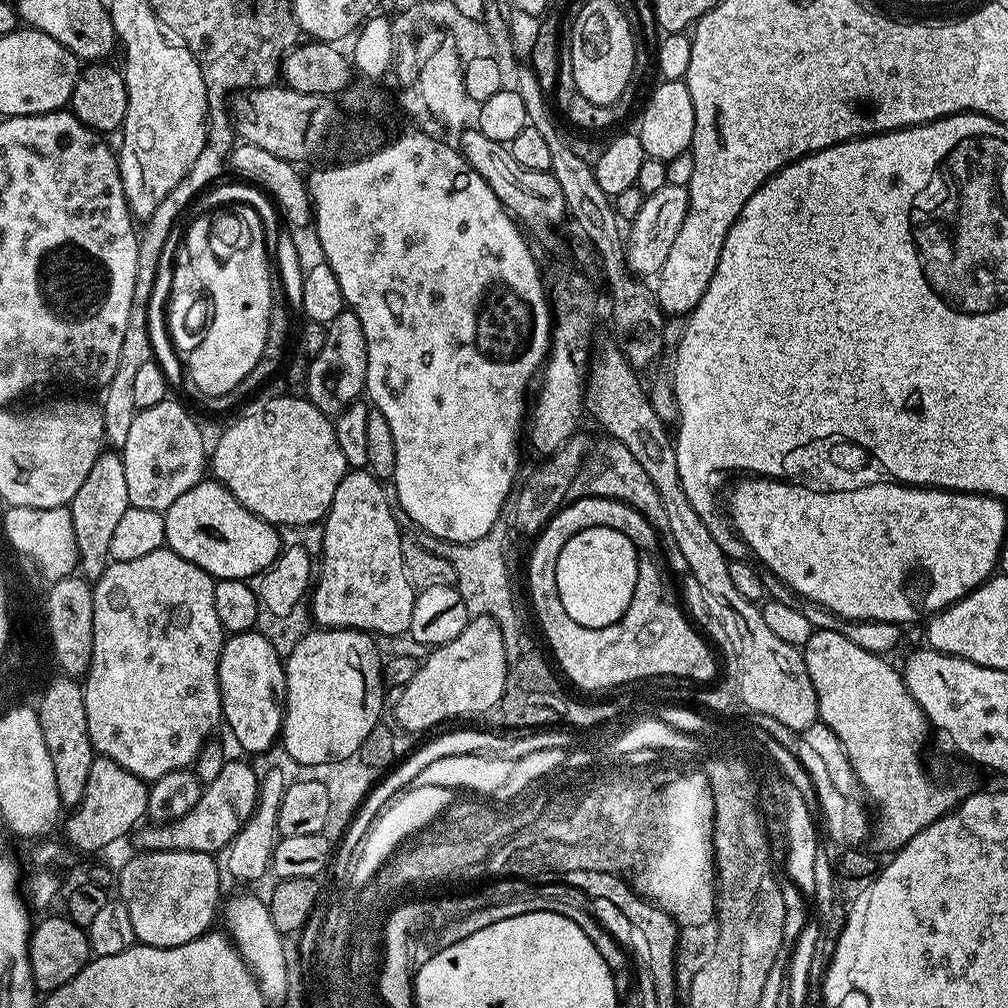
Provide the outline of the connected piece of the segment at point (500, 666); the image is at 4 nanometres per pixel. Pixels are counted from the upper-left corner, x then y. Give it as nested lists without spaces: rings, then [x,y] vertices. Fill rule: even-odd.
[[[472,616],[462,634],[458,634],[458,638],[433,647],[429,652],[432,653],[426,658],[423,657],[417,673],[409,682],[412,685],[412,696],[408,696],[404,687],[398,692],[404,700],[408,700],[408,727],[403,730],[405,733],[424,732],[443,720],[456,720],[459,716],[476,716],[479,712],[491,713],[500,703],[510,665],[506,658],[506,646],[502,642],[502,630],[498,622],[494,622],[494,618]]]

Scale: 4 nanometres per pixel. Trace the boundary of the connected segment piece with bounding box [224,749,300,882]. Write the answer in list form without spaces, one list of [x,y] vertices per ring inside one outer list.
[[[272,749],[259,753],[252,762],[260,784],[260,800],[246,826],[235,836],[226,850],[225,869],[242,882],[254,882],[267,875],[271,865],[272,849],[277,839],[277,816],[281,800],[290,786],[300,778],[300,766],[286,751]]]

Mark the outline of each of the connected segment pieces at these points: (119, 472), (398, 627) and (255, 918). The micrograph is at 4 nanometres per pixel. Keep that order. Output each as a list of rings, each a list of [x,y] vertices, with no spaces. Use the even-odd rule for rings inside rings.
[[[105,450],[94,462],[90,474],[86,474],[86,482],[82,482],[82,490],[78,490],[78,494],[74,494],[70,505],[74,522],[78,568],[89,581],[95,582],[108,568],[110,542],[114,530],[129,506],[124,457],[119,451]]]
[[[349,470],[342,482],[338,482],[338,490],[334,490],[334,502],[330,502],[328,515],[322,521],[324,561],[321,564],[319,561],[318,579],[310,596],[311,619],[321,628],[356,628],[359,632],[375,634],[377,637],[400,636],[408,632],[417,589],[408,581],[404,569],[402,548],[405,537],[400,534],[400,524],[388,505],[384,488],[385,485],[371,472]]]
[[[238,896],[225,903],[222,916],[226,918],[225,929],[240,956],[247,962],[248,968],[260,986],[265,1001],[283,1001],[287,993],[287,972],[285,959],[285,941],[270,919],[267,903],[260,897]]]

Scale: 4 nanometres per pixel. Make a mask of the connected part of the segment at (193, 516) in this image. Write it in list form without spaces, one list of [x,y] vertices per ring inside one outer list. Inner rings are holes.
[[[205,478],[186,490],[186,494],[182,494],[182,498],[178,498],[178,502],[174,502],[174,506],[170,506],[164,513],[164,525],[167,547],[182,558],[194,562],[194,566],[209,572],[216,580],[248,580],[259,577],[275,563],[282,551],[280,536],[276,533],[279,531],[262,518],[250,514],[250,510],[246,510],[246,506],[242,506],[238,498],[230,494],[230,490],[226,490],[212,478]]]

